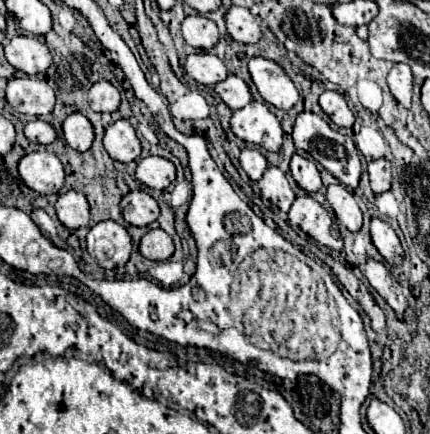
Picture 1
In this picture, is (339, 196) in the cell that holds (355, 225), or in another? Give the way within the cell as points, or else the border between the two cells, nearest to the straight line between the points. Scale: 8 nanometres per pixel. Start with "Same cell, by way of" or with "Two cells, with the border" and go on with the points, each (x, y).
Same cell, by way of (352, 222)

